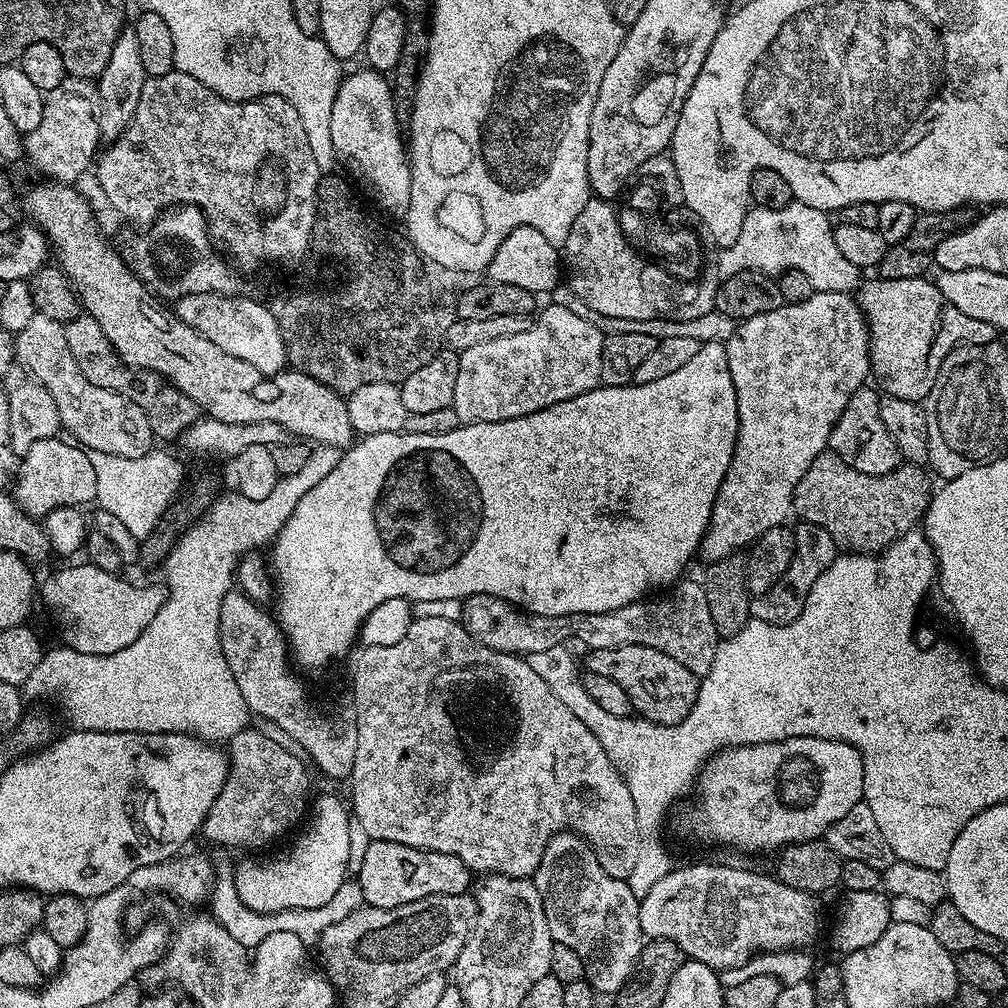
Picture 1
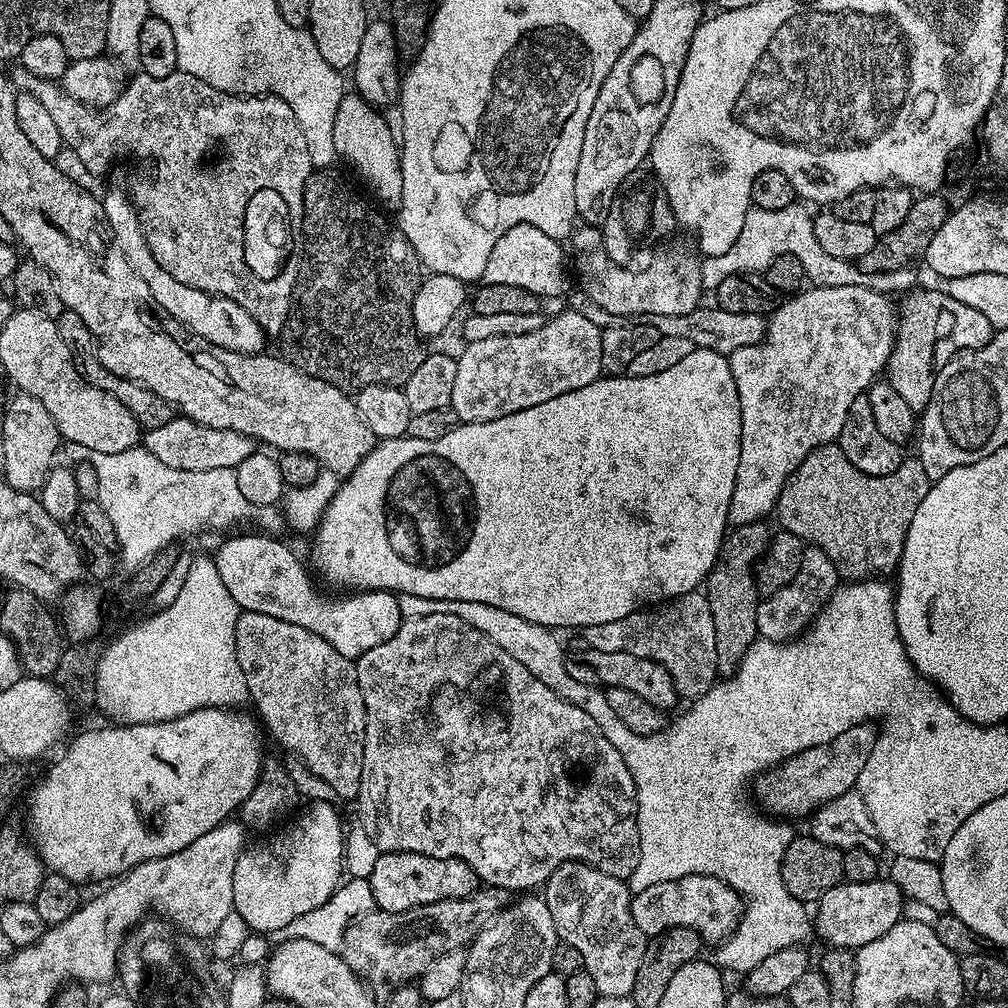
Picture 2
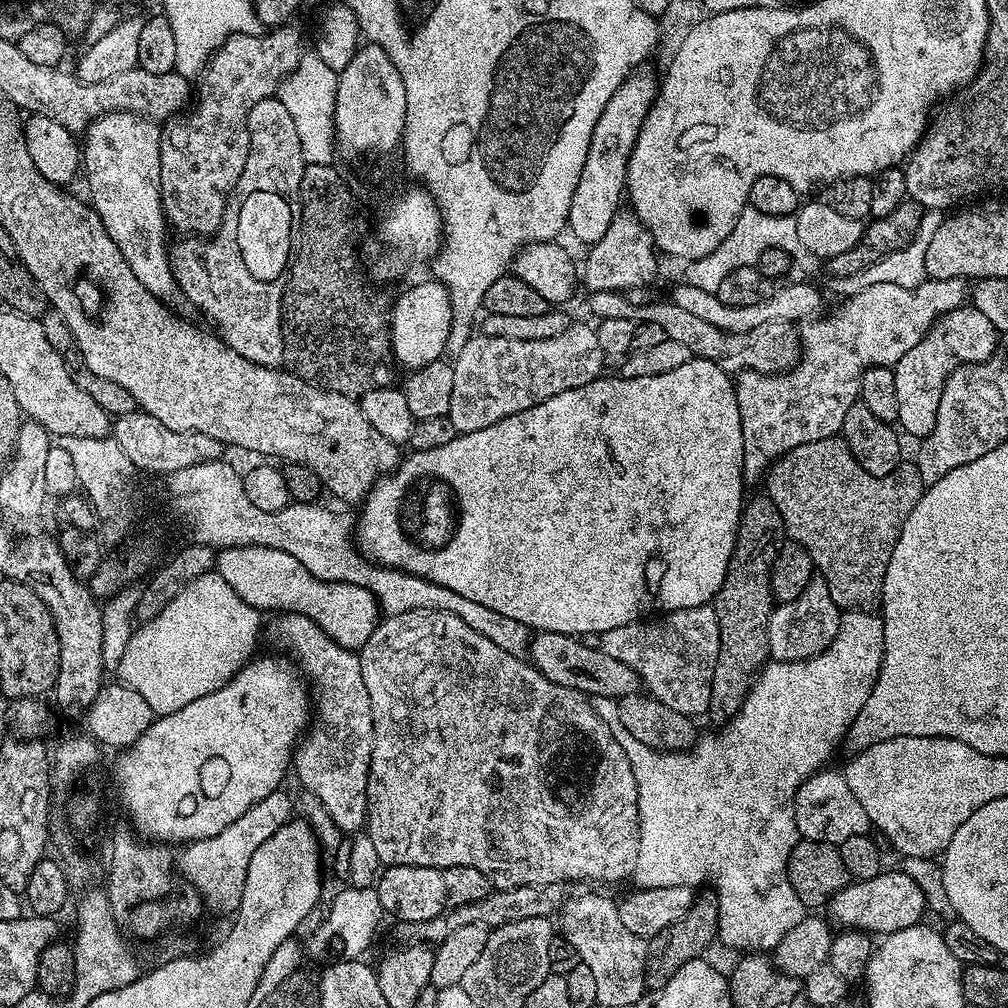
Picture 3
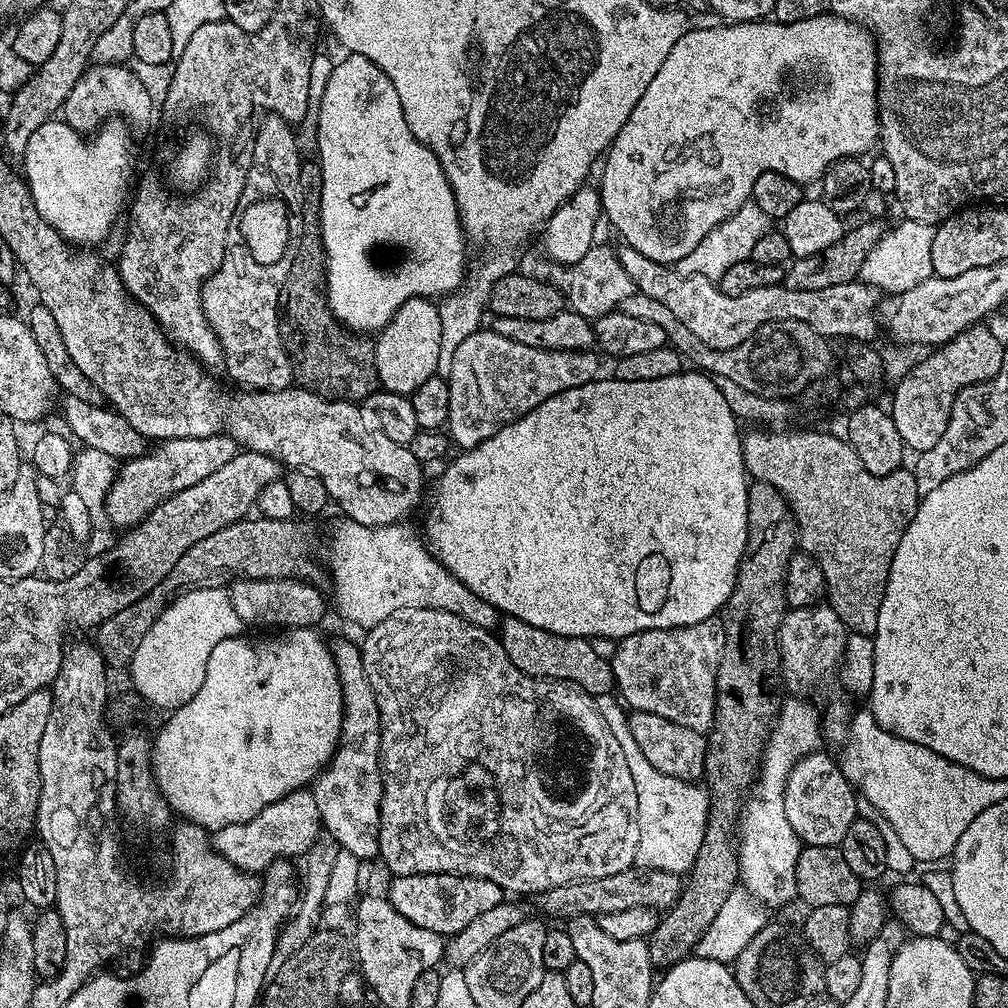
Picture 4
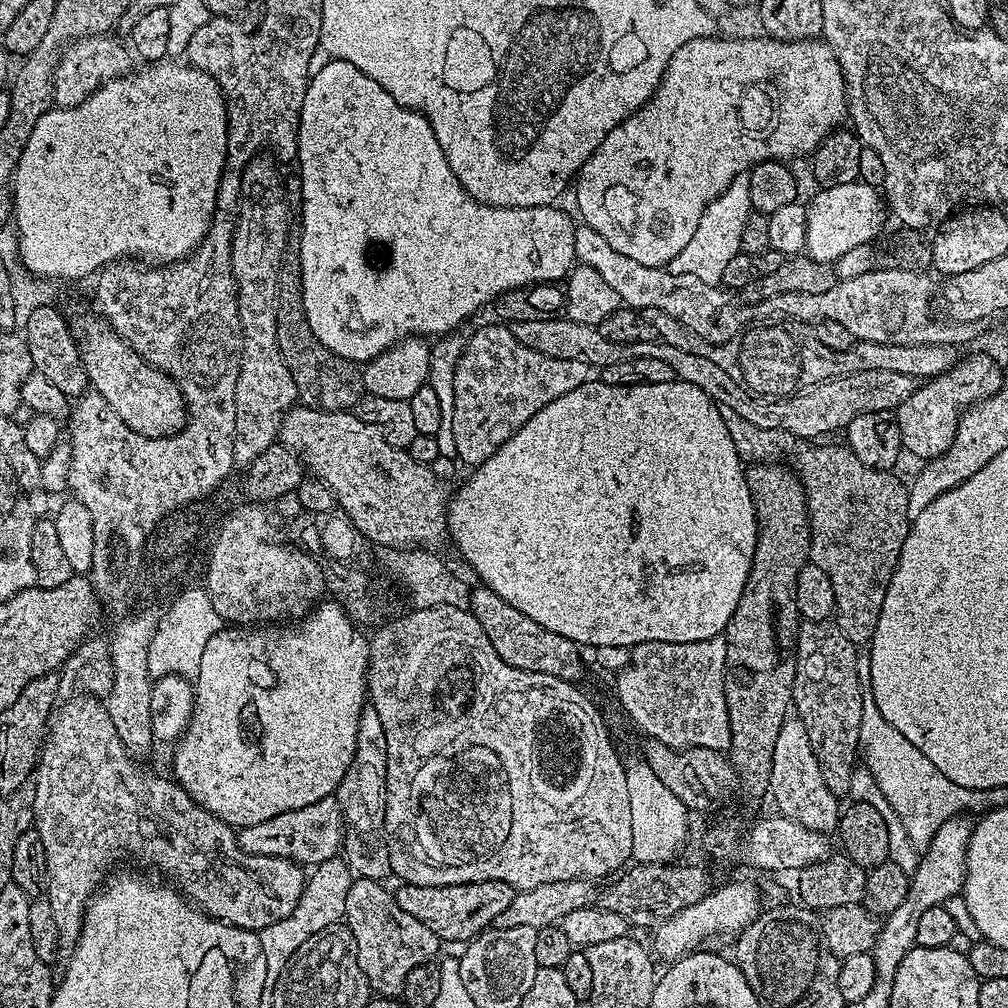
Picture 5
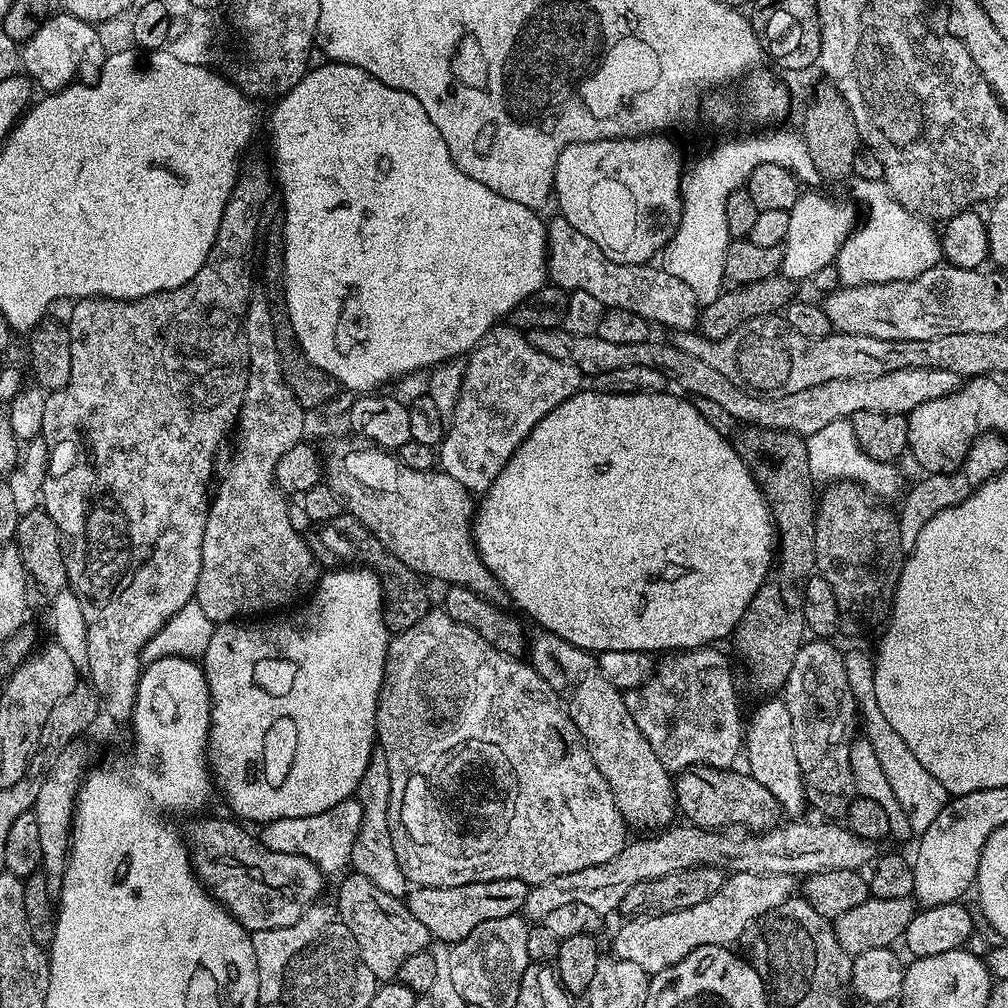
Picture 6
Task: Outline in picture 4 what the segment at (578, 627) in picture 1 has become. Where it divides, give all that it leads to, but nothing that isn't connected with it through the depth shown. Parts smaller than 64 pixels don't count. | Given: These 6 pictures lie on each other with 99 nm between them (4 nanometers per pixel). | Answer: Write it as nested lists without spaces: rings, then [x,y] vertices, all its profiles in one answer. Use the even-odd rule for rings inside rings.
[[[719,615],[706,618],[694,626],[655,628],[642,630],[638,634],[630,634],[617,643],[616,652],[610,661],[615,691],[617,693],[620,691],[619,699],[632,712],[659,714],[662,718],[670,718],[670,722],[675,724],[690,726],[690,730],[707,733],[712,727],[716,709],[716,679],[725,646],[724,621]]]

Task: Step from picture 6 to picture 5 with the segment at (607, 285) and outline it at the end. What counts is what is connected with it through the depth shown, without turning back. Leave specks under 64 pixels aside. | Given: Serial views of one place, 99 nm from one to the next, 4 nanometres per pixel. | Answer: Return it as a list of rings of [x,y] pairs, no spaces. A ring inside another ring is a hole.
[[[577,227],[574,250],[579,263],[598,270],[598,274],[602,274],[602,278],[606,278],[606,282],[614,286],[621,305],[637,310],[662,310],[662,314],[678,318],[682,326],[686,326],[706,342],[724,344],[734,338],[737,324],[744,320],[745,312],[734,310],[733,297],[723,287],[702,282],[702,278],[694,278],[694,274],[674,274],[667,267],[642,266],[642,262],[634,262],[634,258],[618,254],[618,250],[614,250],[614,246],[610,246],[606,238],[602,238],[602,234],[598,234],[593,228]]]

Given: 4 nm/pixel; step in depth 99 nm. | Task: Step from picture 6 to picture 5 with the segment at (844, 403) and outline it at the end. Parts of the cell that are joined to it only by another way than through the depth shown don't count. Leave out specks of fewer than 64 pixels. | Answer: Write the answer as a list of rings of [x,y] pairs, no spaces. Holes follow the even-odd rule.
[[[560,316],[534,322],[513,320],[510,327],[514,338],[518,338],[522,346],[530,346],[530,350],[538,350],[538,354],[546,354],[550,358],[584,360],[592,370],[614,366],[614,362],[622,362],[626,358],[659,358],[676,371],[676,379],[698,386],[698,390],[715,400],[717,405],[730,406],[730,410],[735,410],[739,416],[746,418],[746,422],[754,422],[754,426],[766,426],[766,430],[786,430],[802,440],[815,441],[817,438],[827,437],[824,436],[827,432],[836,432],[839,428],[840,431],[847,429],[848,423],[858,418],[858,414],[892,412],[899,404],[906,402],[906,398],[910,398],[910,394],[918,386],[915,376],[898,374],[891,370],[862,370],[836,376],[833,380],[825,380],[824,383],[816,384],[794,396],[761,398],[738,386],[738,382],[734,382],[734,378],[730,378],[730,374],[726,374],[722,366],[710,362],[710,358],[678,350],[678,346],[670,346],[663,342],[615,344],[600,333],[597,325],[574,322]]]

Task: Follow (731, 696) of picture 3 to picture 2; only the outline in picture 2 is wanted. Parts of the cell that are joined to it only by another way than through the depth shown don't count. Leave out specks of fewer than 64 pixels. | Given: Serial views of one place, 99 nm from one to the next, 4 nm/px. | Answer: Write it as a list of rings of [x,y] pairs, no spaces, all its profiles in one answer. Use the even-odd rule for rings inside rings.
[[[756,520],[753,524],[735,525],[725,535],[716,564],[710,570],[706,581],[710,615],[714,617],[716,670],[724,678],[736,671],[746,650],[750,650],[750,646],[758,639],[756,611],[761,597],[756,591],[756,565],[764,557],[764,551],[774,535],[773,529],[768,529],[766,525],[764,520]]]

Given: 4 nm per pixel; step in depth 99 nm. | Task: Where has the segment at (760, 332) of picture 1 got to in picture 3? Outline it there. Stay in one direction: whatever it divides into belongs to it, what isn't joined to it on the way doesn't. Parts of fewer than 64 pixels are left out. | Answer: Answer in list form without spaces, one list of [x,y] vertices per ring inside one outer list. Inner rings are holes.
[[[944,276],[941,280],[929,278],[923,280],[918,286],[907,288],[906,286],[894,286],[894,282],[877,282],[875,286],[866,286],[866,290],[858,290],[858,294],[847,297],[832,313],[817,316],[816,321],[809,324],[804,329],[805,355],[803,364],[789,368],[786,372],[769,374],[766,372],[738,372],[735,373],[734,383],[736,385],[736,397],[738,398],[738,410],[740,411],[740,421],[742,422],[742,442],[744,443],[744,479],[752,482],[765,475],[772,463],[780,456],[785,456],[794,446],[806,446],[806,442],[818,442],[818,438],[830,438],[831,436],[841,435],[844,423],[846,422],[846,410],[854,406],[860,399],[860,383],[862,374],[866,374],[868,368],[874,366],[886,366],[892,368],[902,358],[902,354],[907,354],[909,350],[914,350],[918,342],[930,331],[932,324],[939,316],[945,316],[950,310],[965,307],[966,297],[969,295],[970,288],[966,283],[963,284],[956,276]]]

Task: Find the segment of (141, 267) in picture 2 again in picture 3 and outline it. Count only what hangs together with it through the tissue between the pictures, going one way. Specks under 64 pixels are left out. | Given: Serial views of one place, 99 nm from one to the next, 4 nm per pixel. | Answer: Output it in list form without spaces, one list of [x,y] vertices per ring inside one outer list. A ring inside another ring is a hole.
[[[114,111],[107,112],[104,116],[98,117],[96,120],[92,121],[91,124],[88,125],[86,131],[82,136],[82,176],[85,176],[88,179],[88,196],[87,199],[90,201],[93,210],[98,214],[98,218],[102,218],[102,226],[106,226],[106,234],[110,234],[110,238],[114,238],[114,242],[118,246],[118,250],[122,250],[122,258],[126,258],[126,262],[130,266],[130,270],[134,270],[134,278],[138,278],[138,282],[142,282],[142,286],[146,290],[150,290],[150,294],[154,294],[158,297],[159,300],[164,301],[165,304],[168,305],[169,308],[176,310],[179,309],[179,304],[182,304],[182,297],[180,294],[180,287],[176,284],[176,279],[174,278],[174,274],[172,273],[172,262],[169,256],[169,253],[166,251],[166,244],[164,248],[164,228],[166,229],[166,221],[164,219],[164,207],[162,206],[162,202],[160,201],[160,133],[162,131],[161,125],[157,123],[155,120],[150,120],[146,116],[138,116],[134,112],[122,112],[122,111]]]

